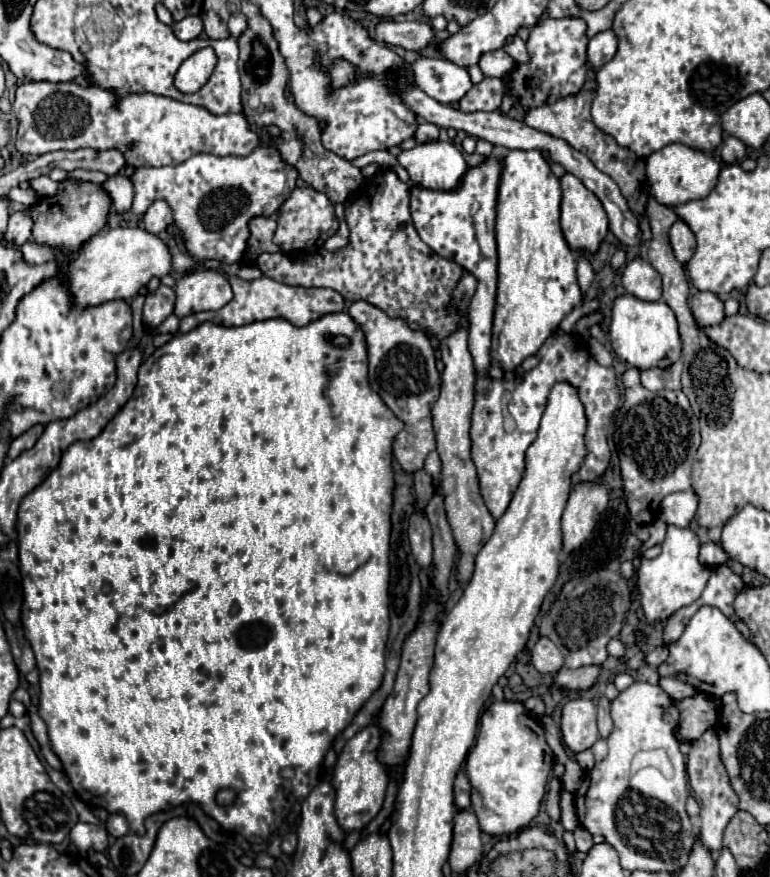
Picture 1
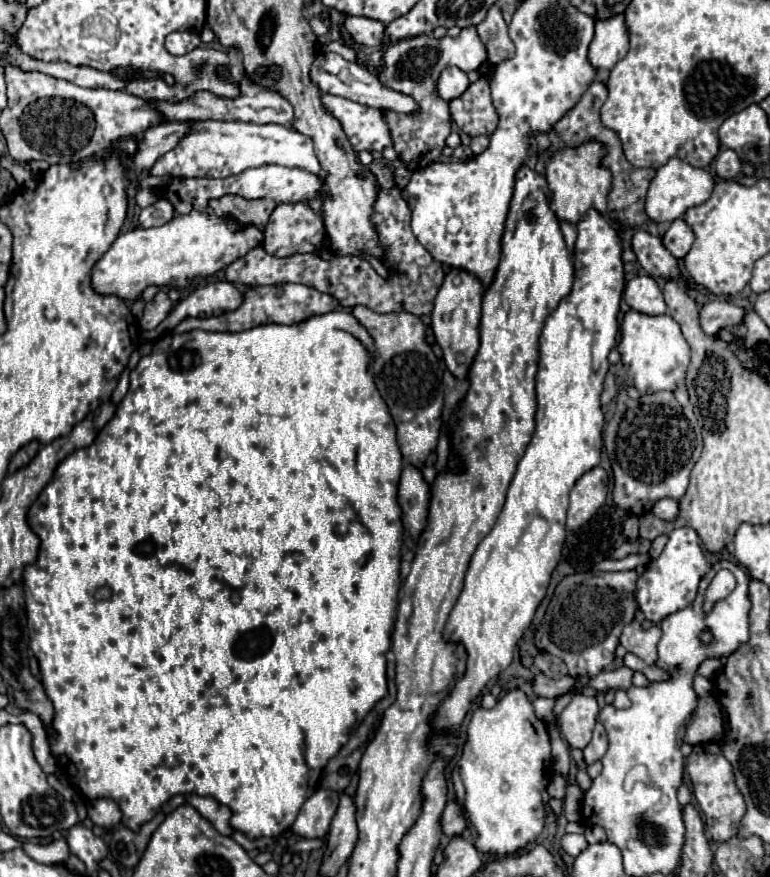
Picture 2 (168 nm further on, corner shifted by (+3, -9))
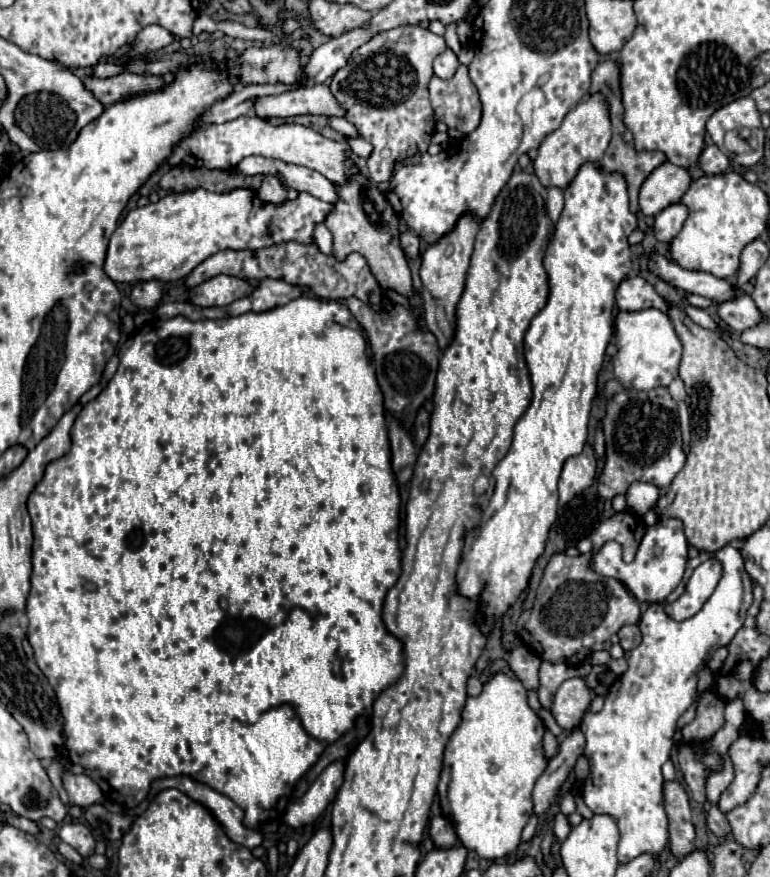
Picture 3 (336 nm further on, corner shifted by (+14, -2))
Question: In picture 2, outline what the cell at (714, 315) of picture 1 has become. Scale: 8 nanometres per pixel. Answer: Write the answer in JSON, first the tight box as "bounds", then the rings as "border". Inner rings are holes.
{"bounds":[700,302,746,336],"border":[[[708,302],[700,308],[702,330],[710,336],[716,336],[720,328],[738,328],[744,322],[746,310],[730,302]]]}

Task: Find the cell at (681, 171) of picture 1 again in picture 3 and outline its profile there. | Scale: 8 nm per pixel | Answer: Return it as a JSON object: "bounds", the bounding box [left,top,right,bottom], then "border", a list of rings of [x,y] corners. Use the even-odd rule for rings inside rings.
{"bounds":[638,161,691,217],"border":[[[669,161],[661,163],[641,185],[638,198],[641,213],[653,217],[661,213],[665,207],[679,203],[689,185],[691,175],[687,169],[677,167]]]}

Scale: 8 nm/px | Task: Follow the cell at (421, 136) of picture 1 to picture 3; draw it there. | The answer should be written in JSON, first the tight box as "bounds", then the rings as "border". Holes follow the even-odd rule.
{"bounds":[331,25,447,181],"border":[[[401,25],[397,29],[377,33],[369,43],[361,45],[353,51],[349,63],[339,69],[331,79],[331,93],[335,99],[345,107],[347,121],[351,121],[361,137],[373,145],[373,153],[367,159],[369,175],[373,181],[389,181],[393,175],[395,163],[403,163],[413,157],[421,157],[427,153],[427,147],[431,143],[431,137],[435,133],[435,119],[433,119],[433,107],[429,103],[429,81],[431,81],[431,67],[437,55],[441,55],[447,49],[445,37],[433,35],[429,29],[421,25]]]}

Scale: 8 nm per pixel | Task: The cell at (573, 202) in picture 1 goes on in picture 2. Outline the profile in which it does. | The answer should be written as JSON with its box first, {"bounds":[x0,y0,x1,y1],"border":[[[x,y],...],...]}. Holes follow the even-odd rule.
{"bounds":[546,140,612,224],"border":[[[598,140],[582,142],[580,146],[558,148],[546,164],[546,180],[552,190],[552,210],[560,220],[578,224],[588,208],[596,208],[606,214],[608,194],[612,188],[612,172],[602,164],[606,156],[606,146]]]}

